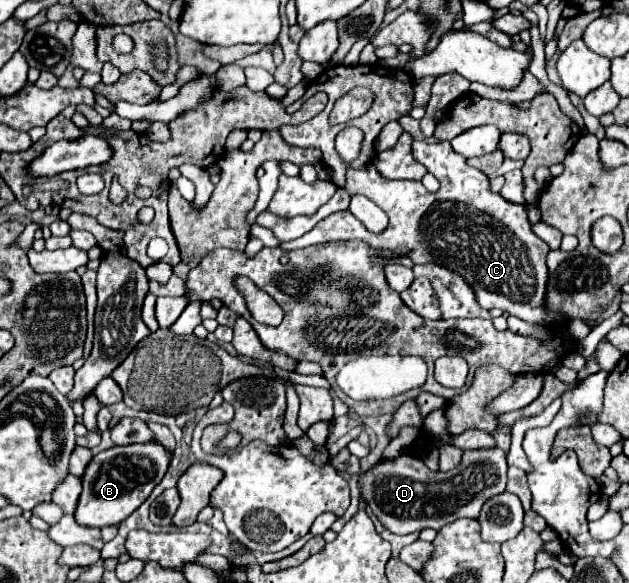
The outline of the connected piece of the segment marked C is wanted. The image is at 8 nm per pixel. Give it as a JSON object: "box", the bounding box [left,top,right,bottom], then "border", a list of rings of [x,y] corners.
{"box":[282,142,552,322],"border":[[[414,142],[414,158],[428,168],[440,182],[438,192],[426,192],[422,182],[390,182],[384,180],[374,164],[366,164],[360,170],[348,168],[348,190],[372,198],[390,218],[384,232],[370,232],[350,212],[334,212],[320,220],[304,236],[282,242],[284,252],[306,248],[312,244],[334,240],[362,240],[374,250],[388,250],[398,256],[408,256],[414,264],[440,264],[460,274],[476,294],[476,302],[490,310],[502,308],[510,316],[524,322],[552,320],[544,310],[546,294],[546,248],[544,240],[538,240],[530,230],[528,204],[514,204],[504,200],[498,192],[490,190],[490,180],[476,168],[466,164],[466,158],[452,150],[450,142]]]}

